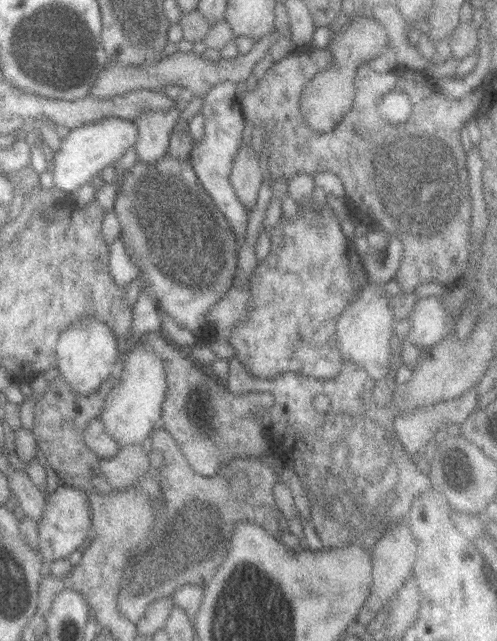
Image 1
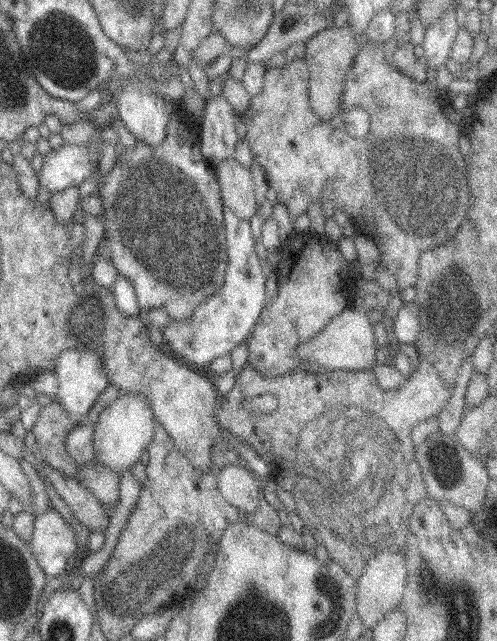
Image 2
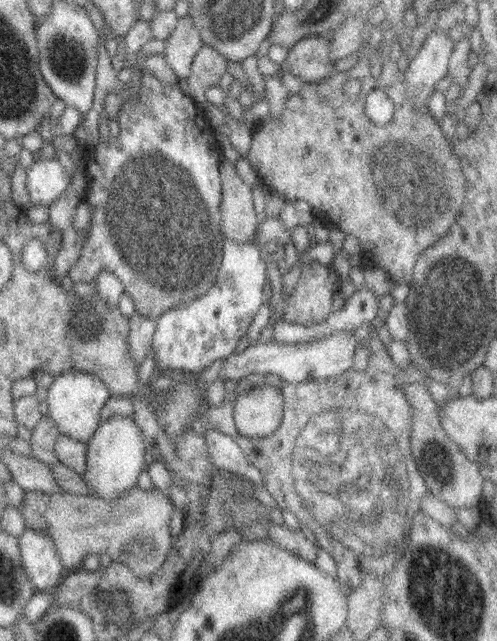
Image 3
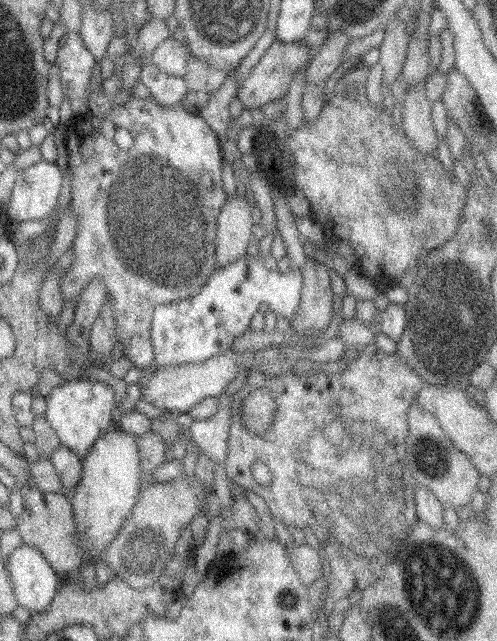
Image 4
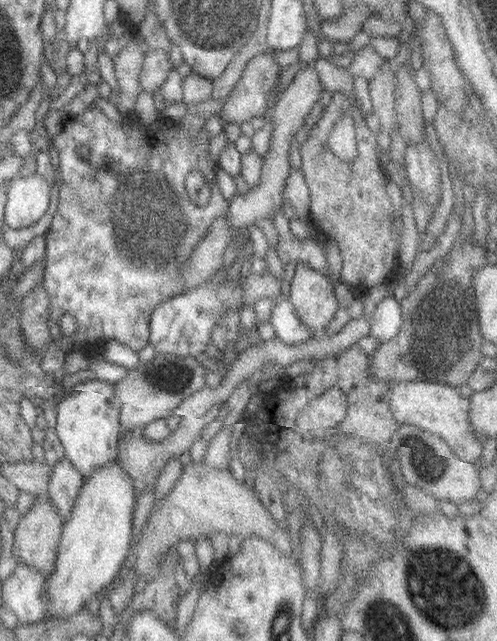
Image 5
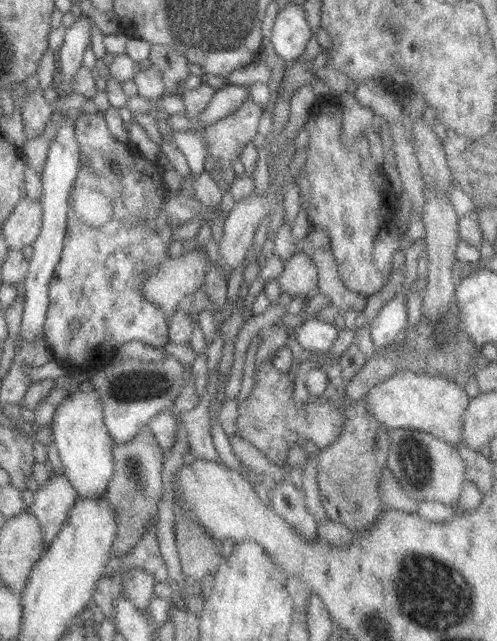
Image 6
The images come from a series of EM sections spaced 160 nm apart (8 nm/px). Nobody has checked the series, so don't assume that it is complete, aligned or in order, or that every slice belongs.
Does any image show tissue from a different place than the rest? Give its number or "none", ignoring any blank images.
none

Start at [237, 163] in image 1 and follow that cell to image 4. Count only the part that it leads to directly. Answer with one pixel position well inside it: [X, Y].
[235, 226]

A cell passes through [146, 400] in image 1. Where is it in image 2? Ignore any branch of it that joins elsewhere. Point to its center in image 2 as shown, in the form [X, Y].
[123, 431]

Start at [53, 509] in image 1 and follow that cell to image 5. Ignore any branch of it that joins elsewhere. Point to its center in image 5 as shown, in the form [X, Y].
[24, 592]

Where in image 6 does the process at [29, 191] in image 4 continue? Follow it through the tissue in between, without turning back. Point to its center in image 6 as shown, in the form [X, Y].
[21, 229]

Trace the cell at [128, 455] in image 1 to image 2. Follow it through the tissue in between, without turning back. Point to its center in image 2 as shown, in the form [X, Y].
[102, 483]

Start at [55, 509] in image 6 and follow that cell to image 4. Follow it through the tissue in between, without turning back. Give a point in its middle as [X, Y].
[67, 466]

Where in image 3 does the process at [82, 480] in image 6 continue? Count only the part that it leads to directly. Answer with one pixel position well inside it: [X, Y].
[74, 401]

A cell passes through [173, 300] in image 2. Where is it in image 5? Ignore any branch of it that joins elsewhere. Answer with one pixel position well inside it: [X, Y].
[134, 175]

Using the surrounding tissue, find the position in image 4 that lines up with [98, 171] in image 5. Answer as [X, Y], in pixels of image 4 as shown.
[104, 171]

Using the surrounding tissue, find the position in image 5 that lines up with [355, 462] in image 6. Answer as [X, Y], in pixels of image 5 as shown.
[361, 462]

